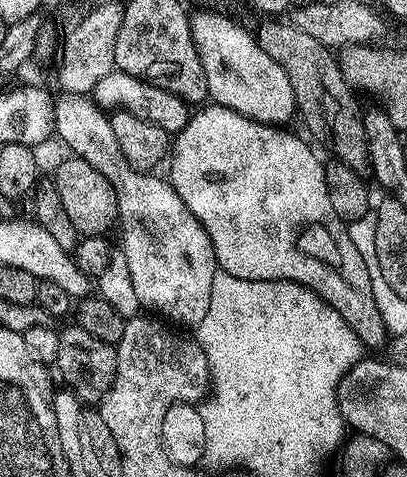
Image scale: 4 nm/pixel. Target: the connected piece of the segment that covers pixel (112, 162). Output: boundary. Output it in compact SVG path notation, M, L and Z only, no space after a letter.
M63 93L61 97L55 99L54 102L54 123L55 123L55 133L68 143L72 153L75 157L80 157L87 160L88 164L92 165L92 168L96 168L98 172L106 180L108 180L117 194L118 202L118 228L119 231L122 230L122 246L120 246L121 253L125 256L125 262L128 264L129 275L132 276L132 288L135 289L136 298L139 305L143 309L150 309L151 313L166 319L169 323L182 324L184 326L190 326L190 328L196 328L200 321L204 320L205 313L208 312L209 301L211 300L212 294L212 277L215 276L215 272L218 269L217 262L215 260L215 252L212 248L211 238L208 236L206 229L203 228L201 222L192 214L191 210L184 200L180 199L179 194L176 192L175 188L165 177L158 177L157 174L152 172L143 172L141 170L133 170L131 165L128 164L128 160L125 160L124 154L120 152L120 144L117 143L116 135L113 134L113 129L110 124L109 117L105 114L105 111L101 107L95 105L93 99L87 95L82 94L68 94Z

